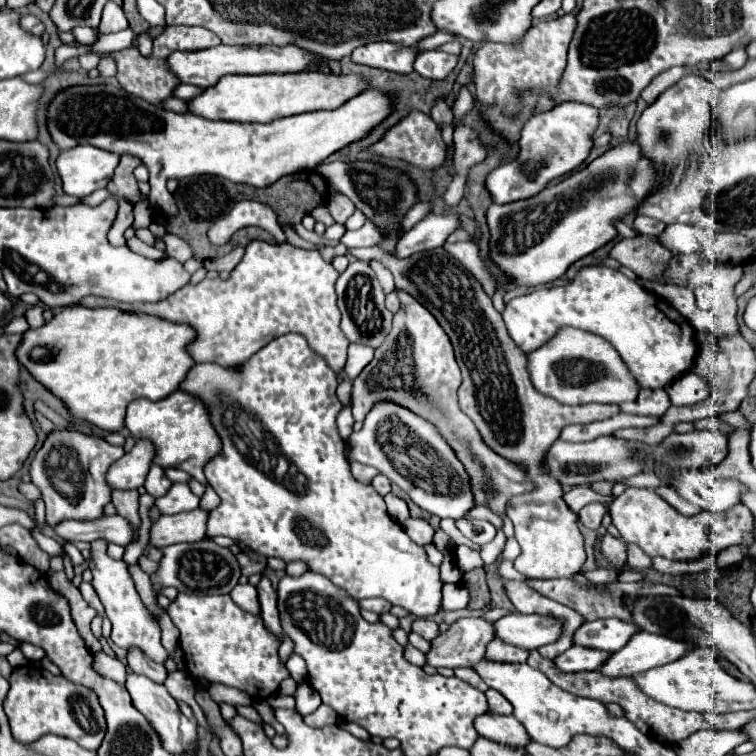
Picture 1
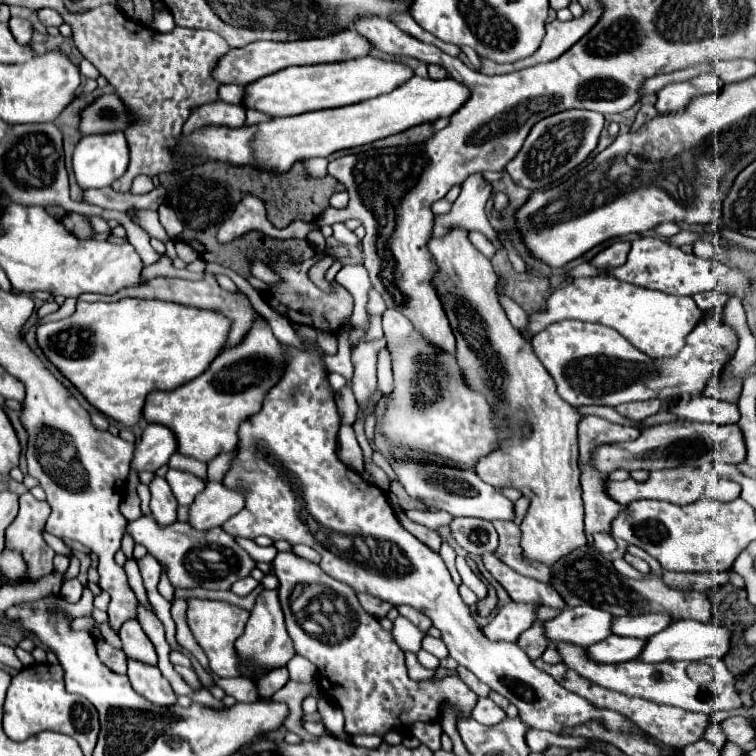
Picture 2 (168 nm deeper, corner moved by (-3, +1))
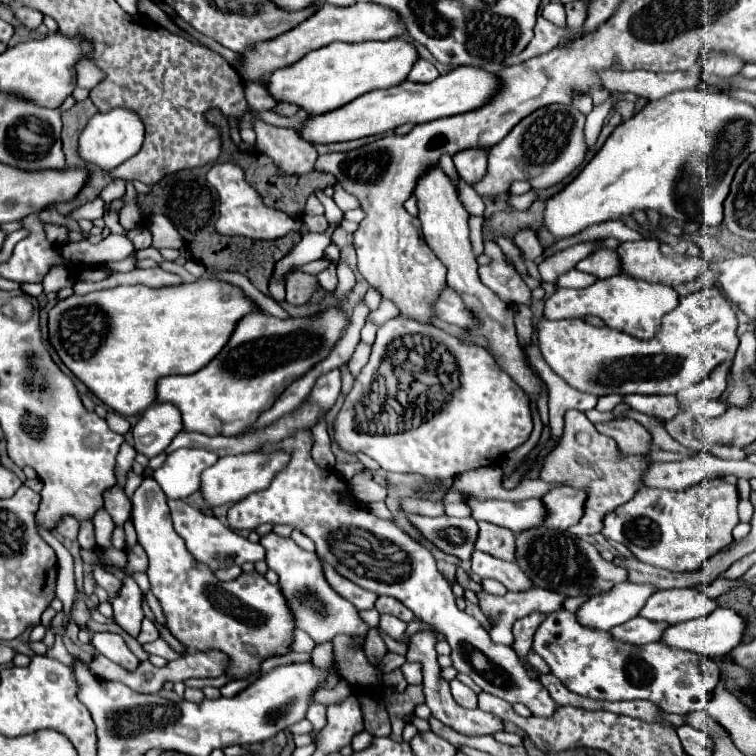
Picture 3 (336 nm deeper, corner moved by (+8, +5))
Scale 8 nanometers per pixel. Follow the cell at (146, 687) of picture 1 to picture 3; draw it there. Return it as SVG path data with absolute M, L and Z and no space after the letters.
M94 633L94 647L108 659L118 665L126 665L126 669L136 669L138 659L130 653L124 639L118 633Z

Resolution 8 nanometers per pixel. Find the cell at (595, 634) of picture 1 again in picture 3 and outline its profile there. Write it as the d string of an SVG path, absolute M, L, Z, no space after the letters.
M660 589L648 599L640 615L650 621L668 621L672 625L706 617L716 607L718 603L700 589Z

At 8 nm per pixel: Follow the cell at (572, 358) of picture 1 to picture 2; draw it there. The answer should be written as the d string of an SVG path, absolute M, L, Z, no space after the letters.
M717 307L711 319L701 321L693 329L675 359L651 359L615 329L583 321L559 321L549 325L547 331L541 331L531 339L531 345L547 373L553 377L557 393L573 407L575 401L607 401L607 405L617 407L621 403L653 397L669 399L683 393L702 394L709 377L723 369L737 351L737 337L719 321L719 313L721 309Z

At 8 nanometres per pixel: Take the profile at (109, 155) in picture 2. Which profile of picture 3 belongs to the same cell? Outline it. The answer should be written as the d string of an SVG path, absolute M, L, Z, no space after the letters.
M110 109L106 113L96 113L88 125L84 127L82 135L80 135L80 157L90 163L90 165L98 165L100 169L114 169L120 163L124 163L126 159L130 159L132 155L136 155L142 147L144 141L144 123L140 119L140 115L136 115L132 109Z

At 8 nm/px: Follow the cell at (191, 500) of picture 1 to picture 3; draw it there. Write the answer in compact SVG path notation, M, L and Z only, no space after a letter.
M178 449L168 455L164 465L154 471L154 479L162 487L168 499L186 499L188 495L196 493L200 489L200 475L206 467L212 467L218 461L218 457L210 451L200 451L200 449Z

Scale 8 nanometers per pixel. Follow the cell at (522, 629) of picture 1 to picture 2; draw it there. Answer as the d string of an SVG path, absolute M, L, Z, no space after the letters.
M591 605L567 607L557 617L543 621L543 635L551 643L571 643L589 647L611 635L611 613Z

